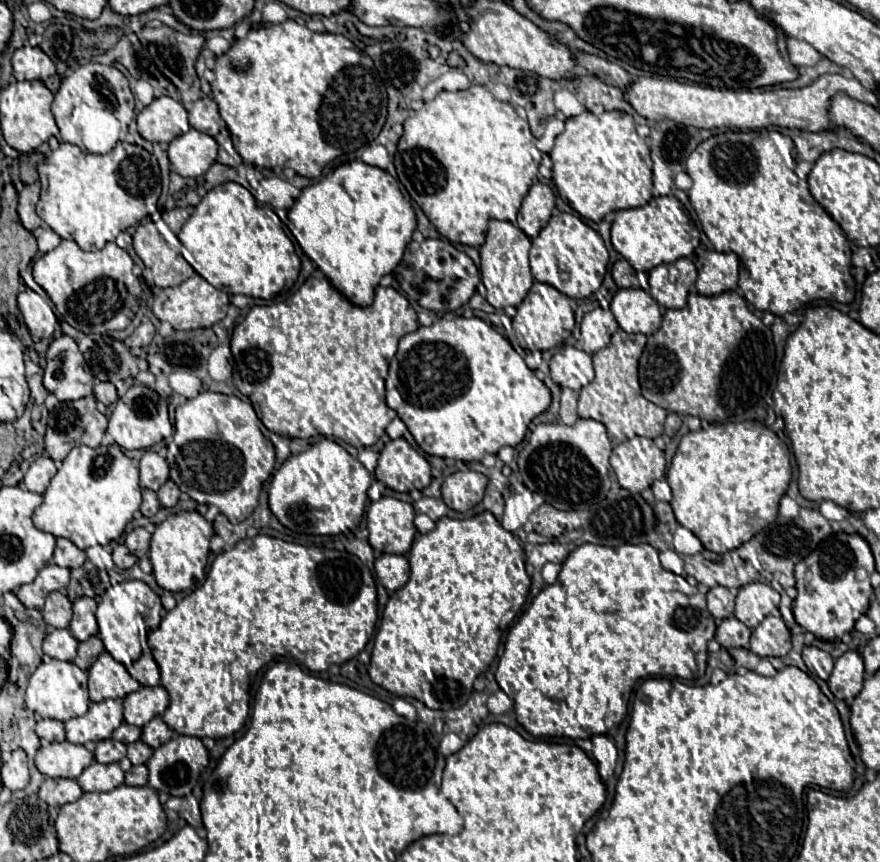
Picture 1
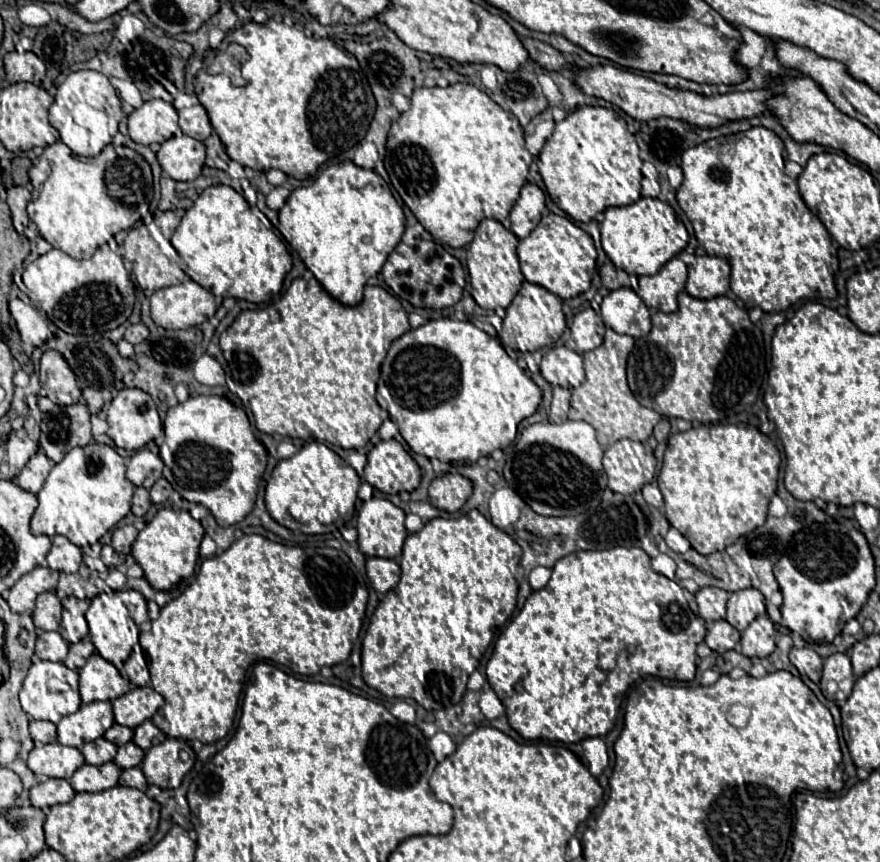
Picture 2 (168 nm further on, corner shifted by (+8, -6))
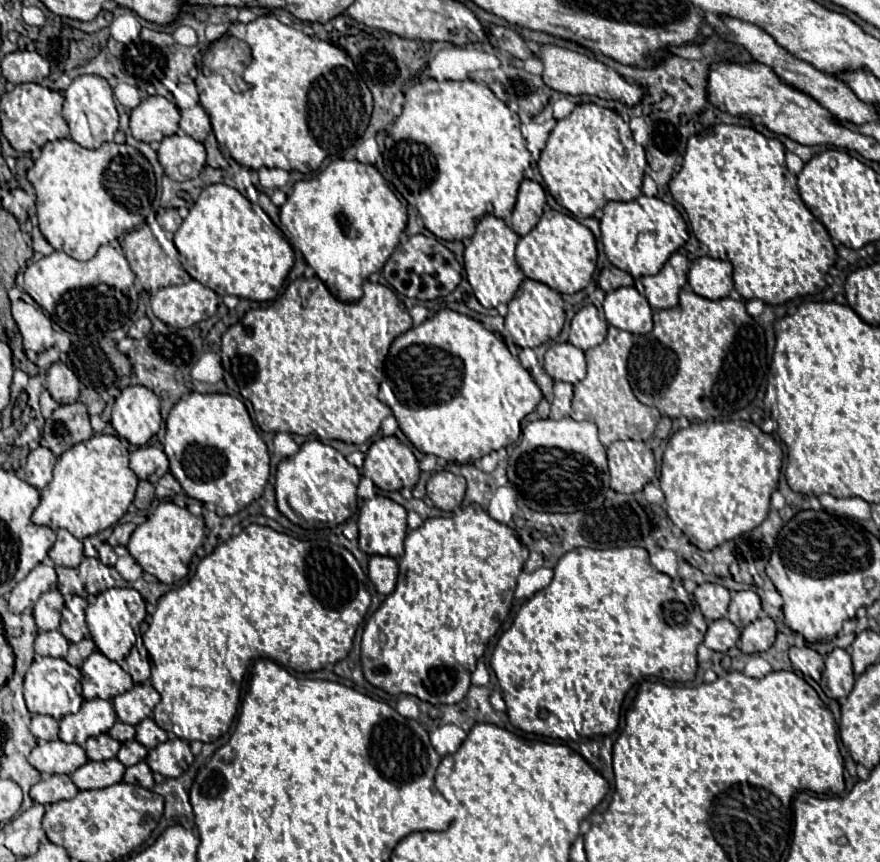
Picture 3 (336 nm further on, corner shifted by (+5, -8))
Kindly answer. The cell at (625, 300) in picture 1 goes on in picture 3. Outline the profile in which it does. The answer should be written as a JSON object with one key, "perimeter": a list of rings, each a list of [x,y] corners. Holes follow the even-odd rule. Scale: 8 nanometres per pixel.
{"perimeter":[[[620,287],[606,293],[604,315],[616,329],[636,335],[652,331],[652,309],[636,287]]]}

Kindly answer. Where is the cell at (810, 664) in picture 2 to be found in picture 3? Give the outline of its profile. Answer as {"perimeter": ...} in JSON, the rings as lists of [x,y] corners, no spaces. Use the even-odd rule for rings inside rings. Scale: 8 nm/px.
{"perimeter":[[[792,647],[790,649],[790,661],[794,669],[802,671],[804,675],[810,675],[814,681],[820,681],[820,675],[824,671],[824,659],[820,653],[816,653],[810,647]]]}

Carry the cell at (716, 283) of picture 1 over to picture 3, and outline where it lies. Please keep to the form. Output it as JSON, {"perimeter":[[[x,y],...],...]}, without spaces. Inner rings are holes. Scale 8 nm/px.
{"perimeter":[[[698,257],[690,265],[688,283],[692,291],[706,299],[724,299],[734,289],[730,261]]]}

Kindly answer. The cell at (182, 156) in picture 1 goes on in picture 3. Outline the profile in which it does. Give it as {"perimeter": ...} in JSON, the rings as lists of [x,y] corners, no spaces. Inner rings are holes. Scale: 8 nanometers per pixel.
{"perimeter":[[[176,133],[160,141],[158,161],[170,179],[186,181],[200,175],[206,165],[206,151],[200,141]]]}

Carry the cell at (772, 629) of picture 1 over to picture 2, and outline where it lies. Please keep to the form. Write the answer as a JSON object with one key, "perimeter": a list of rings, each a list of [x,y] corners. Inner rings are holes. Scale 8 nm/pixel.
{"perimeter":[[[767,615],[757,617],[741,633],[741,653],[747,657],[769,657],[775,649],[775,627]]]}

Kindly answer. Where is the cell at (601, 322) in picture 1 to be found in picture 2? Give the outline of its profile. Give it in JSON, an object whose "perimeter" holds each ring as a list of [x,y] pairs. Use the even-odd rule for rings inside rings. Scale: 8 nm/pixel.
{"perimeter":[[[591,307],[579,311],[571,323],[571,339],[575,343],[575,351],[585,353],[599,347],[607,328],[603,325],[603,319]]]}

